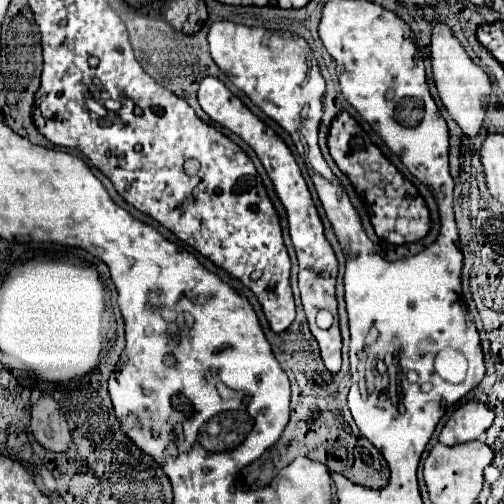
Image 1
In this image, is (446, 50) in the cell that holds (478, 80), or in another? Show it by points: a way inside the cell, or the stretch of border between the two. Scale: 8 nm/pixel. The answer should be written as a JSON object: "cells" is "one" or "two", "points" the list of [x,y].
{"cells":"one","points":[[460,66]]}

